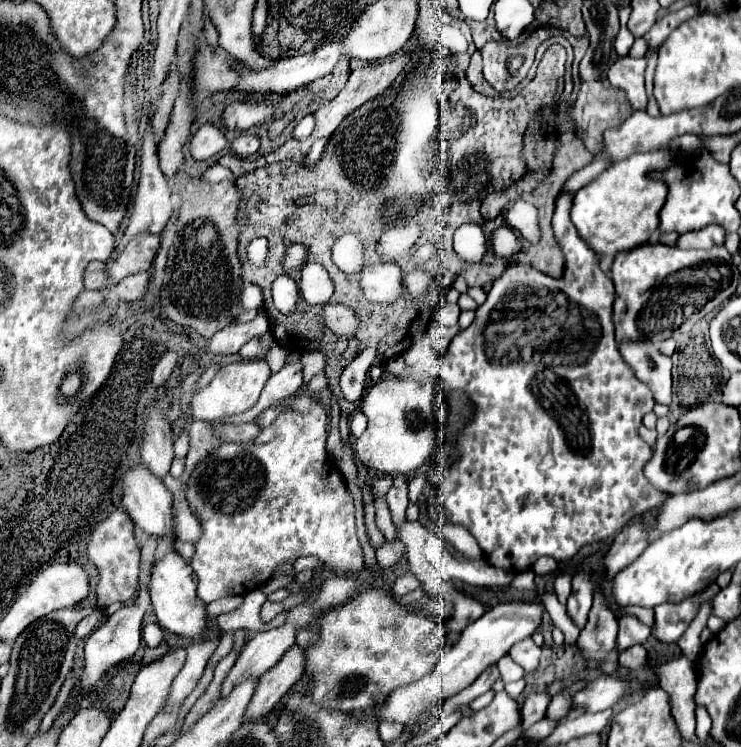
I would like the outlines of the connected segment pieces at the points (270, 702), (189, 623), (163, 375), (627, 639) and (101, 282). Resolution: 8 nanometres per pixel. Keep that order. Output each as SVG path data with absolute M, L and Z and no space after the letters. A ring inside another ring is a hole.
M293 645L275 667L271 667L267 673L263 673L263 677L259 677L259 687L247 707L245 719L265 717L283 699L283 695L301 679L303 671L305 649Z
M169 551L163 559L157 559L147 583L151 605L157 615L157 623L183 637L199 637L205 627L205 603L197 597L197 579L191 565L175 551Z
M175 351L163 353L163 357L157 361L157 365L155 365L155 369L153 369L153 377L151 377L153 385L155 385L155 387L163 385L163 383L169 379L169 375L173 373L175 365L177 365L177 353L175 353Z
M623 613L619 619L619 637L617 637L617 649L623 651L631 645L643 643L649 637L651 629L639 621L633 613Z
M101 261L89 263L85 269L85 289L105 289L109 285L111 281L105 271L105 265Z

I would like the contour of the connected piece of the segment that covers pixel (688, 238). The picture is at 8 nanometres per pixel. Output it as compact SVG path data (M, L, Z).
M709 225L699 231L689 231L677 237L677 249L711 249L715 245L723 245L725 229L719 225Z

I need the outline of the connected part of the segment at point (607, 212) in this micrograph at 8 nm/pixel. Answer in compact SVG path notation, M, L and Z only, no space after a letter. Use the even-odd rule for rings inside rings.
M665 151L635 153L629 159L611 165L597 179L577 191L571 209L571 221L581 239L585 239L599 257L629 251L631 247L649 241L649 237L659 229L659 211L669 189L661 179L653 179L651 171L663 173L667 167L669 161L665 159Z

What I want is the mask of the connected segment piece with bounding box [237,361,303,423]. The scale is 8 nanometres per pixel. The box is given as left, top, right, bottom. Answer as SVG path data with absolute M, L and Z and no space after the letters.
M295 361L295 363L285 365L279 373L269 377L269 381L267 381L257 405L253 409L245 411L243 415L237 415L239 423L253 421L259 413L269 409L271 405L275 405L279 401L285 401L287 397L295 395L295 391L301 389L301 381L303 381L303 363Z

